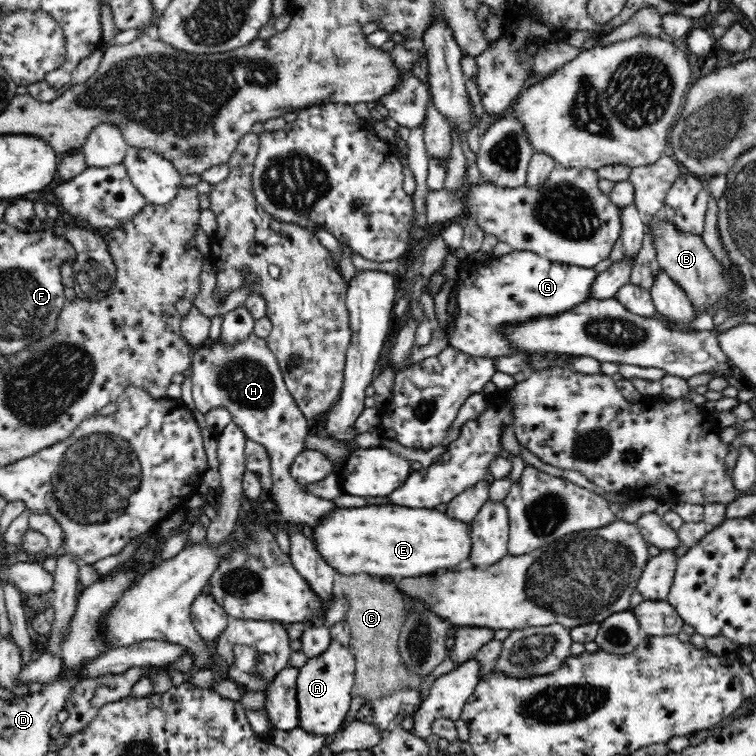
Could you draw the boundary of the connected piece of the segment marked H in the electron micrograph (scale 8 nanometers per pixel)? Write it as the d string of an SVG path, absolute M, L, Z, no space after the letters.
M250 332L248 340L227 346L220 337L212 348L193 349L191 357L189 385L196 408L202 413L218 407L228 409L231 422L240 427L247 440L262 444L269 454L272 473L270 493L280 514L293 524L318 526L322 518L336 510L336 505L322 495L306 492L289 473L294 459L306 446L311 420L302 413L296 399L288 392L277 358L266 339Z

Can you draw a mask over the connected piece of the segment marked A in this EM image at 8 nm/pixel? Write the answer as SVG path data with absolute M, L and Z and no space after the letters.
M346 621L330 628L332 642L328 650L316 658L309 658L304 666L299 668L296 682L297 699L299 703L299 727L306 732L328 736L336 734L346 724L346 715L352 702L354 688L354 654L351 652L351 629Z

